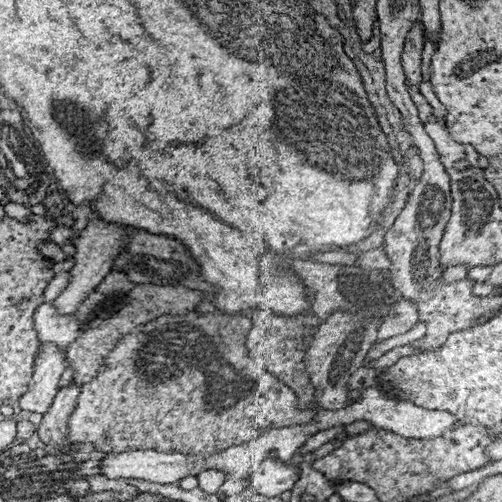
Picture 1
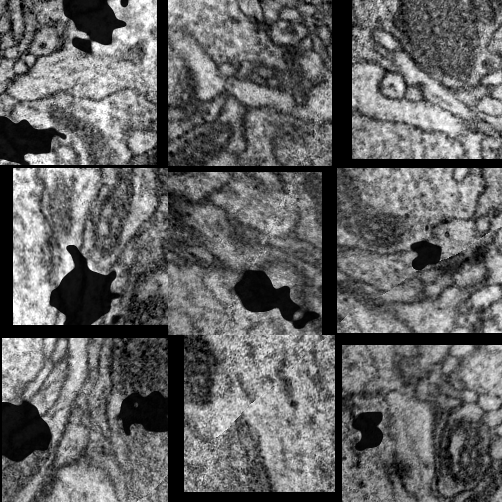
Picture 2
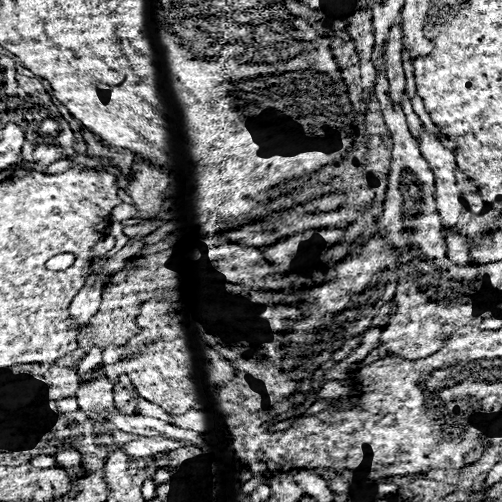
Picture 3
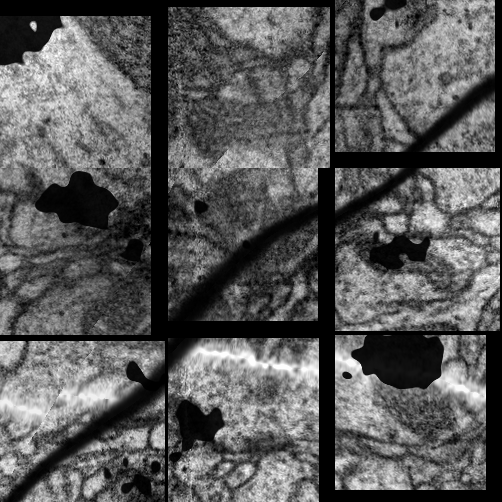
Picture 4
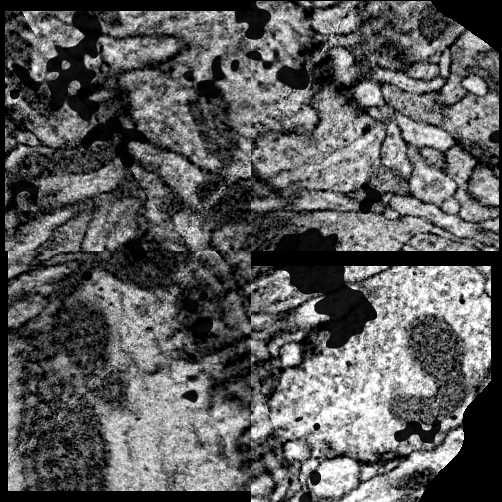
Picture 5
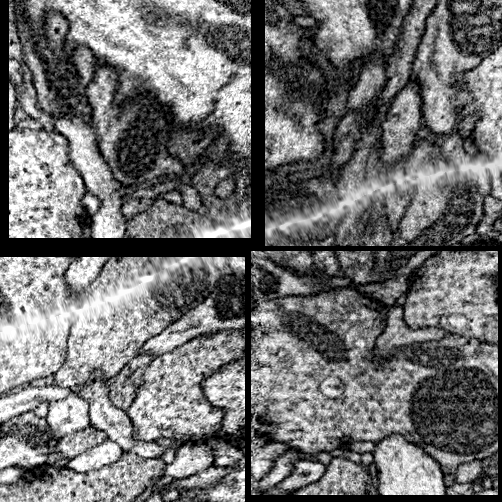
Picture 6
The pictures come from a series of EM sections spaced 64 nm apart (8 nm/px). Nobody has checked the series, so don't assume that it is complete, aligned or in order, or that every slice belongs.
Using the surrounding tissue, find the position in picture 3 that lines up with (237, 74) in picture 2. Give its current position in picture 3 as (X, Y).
(298, 415)

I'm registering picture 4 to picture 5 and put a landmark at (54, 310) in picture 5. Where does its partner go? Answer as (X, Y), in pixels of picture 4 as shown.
(283, 102)

